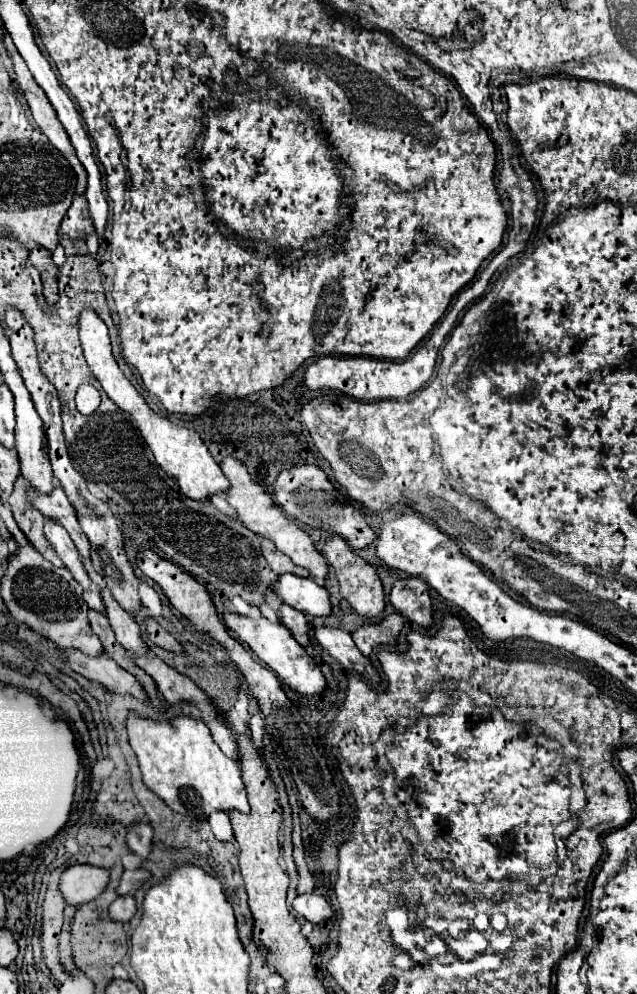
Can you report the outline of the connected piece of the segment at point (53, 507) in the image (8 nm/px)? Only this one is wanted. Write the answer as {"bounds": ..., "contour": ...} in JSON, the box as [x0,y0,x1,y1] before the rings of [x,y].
{"bounds":[28,488,90,558],"contour":[[[28,488],[28,496],[30,502],[48,518],[56,518],[60,522],[60,526],[64,526],[64,530],[70,534],[70,538],[74,540],[78,552],[82,558],[90,558],[90,542],[86,538],[86,534],[80,528],[80,522],[76,518],[76,510],[72,508],[72,504],[68,502],[66,494],[62,488],[54,488],[52,494],[38,494],[34,488]]]}

